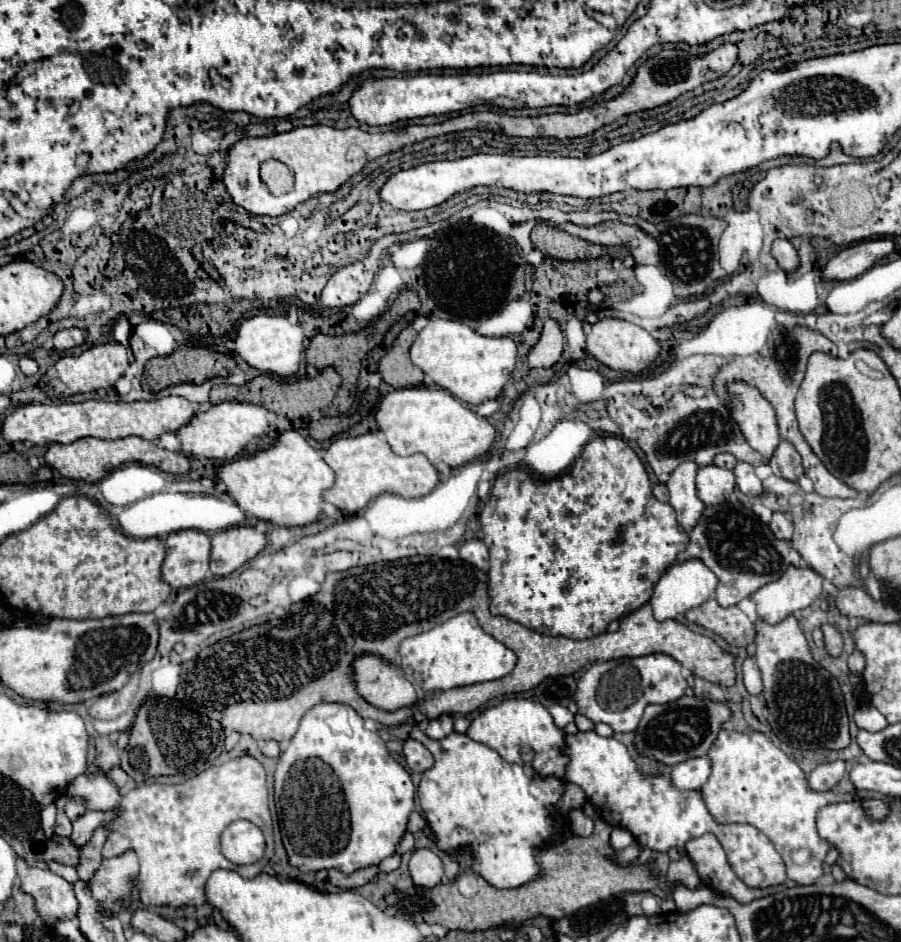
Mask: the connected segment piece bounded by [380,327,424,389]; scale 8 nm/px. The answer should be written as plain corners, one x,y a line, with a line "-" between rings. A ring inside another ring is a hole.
406,327
398,333
392,349
380,359
380,373
382,379
392,385
394,389
400,387
420,387
424,373
412,365
410,361
410,347
416,339
416,331
412,327

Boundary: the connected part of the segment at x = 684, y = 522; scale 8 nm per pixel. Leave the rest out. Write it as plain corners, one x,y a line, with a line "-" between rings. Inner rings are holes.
692,461
682,463
668,481
668,491
670,491
670,505
676,511
676,519
678,519
678,527
682,527
682,531
692,531
704,511
704,503
698,499
696,495
696,471
698,467

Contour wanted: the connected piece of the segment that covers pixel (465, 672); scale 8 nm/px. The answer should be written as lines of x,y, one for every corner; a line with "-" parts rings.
460,613
456,617
450,617
448,621
436,625
434,629
408,637
400,643
400,667
410,675
410,681
416,683
418,687
422,687
424,691
446,691
452,687
500,679
500,677
508,675
514,669
514,665
516,665
516,655
508,647
504,647
500,641
496,641
488,633
484,633
472,613

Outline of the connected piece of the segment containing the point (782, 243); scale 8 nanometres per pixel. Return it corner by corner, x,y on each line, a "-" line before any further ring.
776,239
774,245
772,245
772,257
778,261
778,265
786,271
786,273
792,273
800,267
800,257
794,249
794,245
786,239

